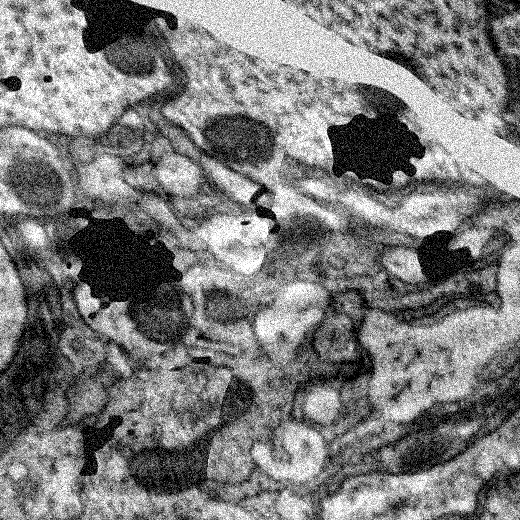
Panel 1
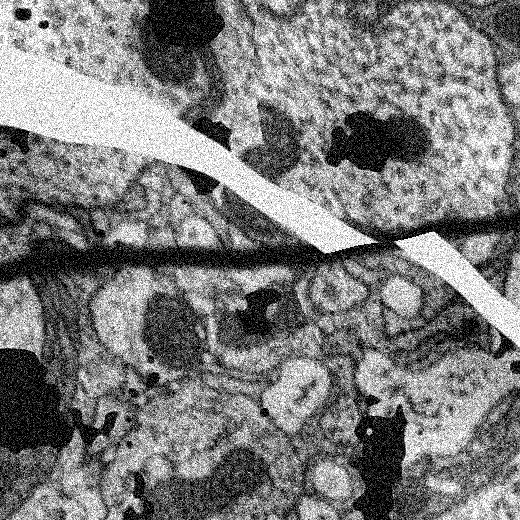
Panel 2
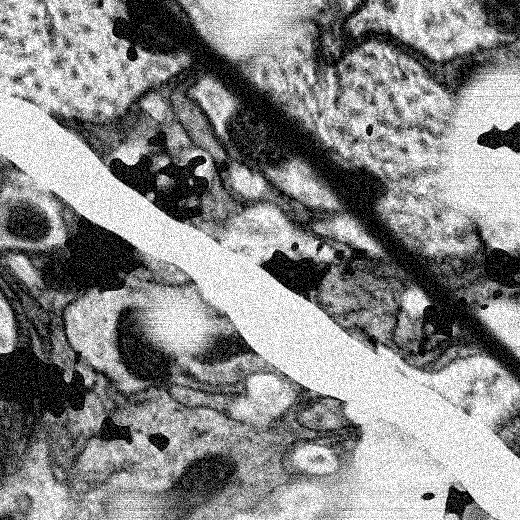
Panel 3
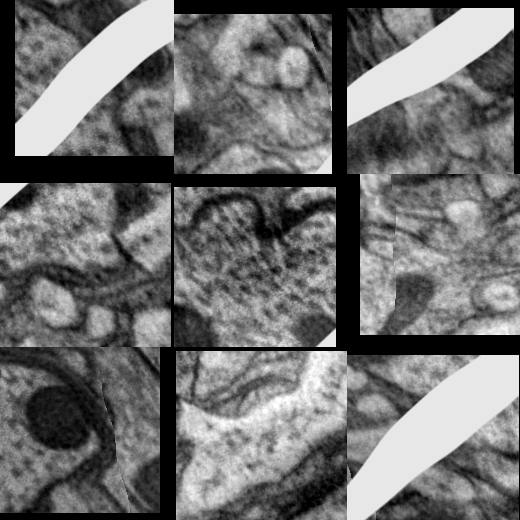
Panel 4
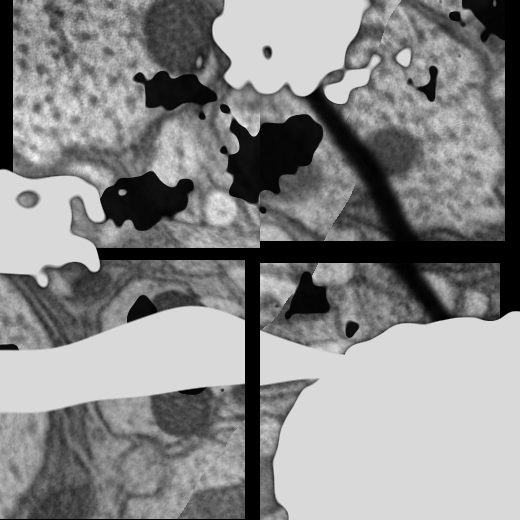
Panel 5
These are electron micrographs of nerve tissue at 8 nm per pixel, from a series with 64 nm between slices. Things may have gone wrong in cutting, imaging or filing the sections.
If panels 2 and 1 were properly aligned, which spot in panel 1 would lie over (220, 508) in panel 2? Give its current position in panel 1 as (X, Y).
(200, 483)

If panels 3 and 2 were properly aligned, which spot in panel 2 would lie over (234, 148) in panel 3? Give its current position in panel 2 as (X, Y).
(236, 220)

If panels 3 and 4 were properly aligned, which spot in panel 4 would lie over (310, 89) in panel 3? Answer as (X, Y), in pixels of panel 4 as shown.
(257, 253)

